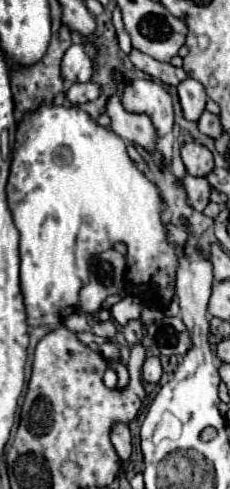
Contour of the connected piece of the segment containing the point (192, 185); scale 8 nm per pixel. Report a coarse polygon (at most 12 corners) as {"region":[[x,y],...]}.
{"region":[[183,178],[191,206],[203,210],[209,204],[211,186],[205,178]]}

